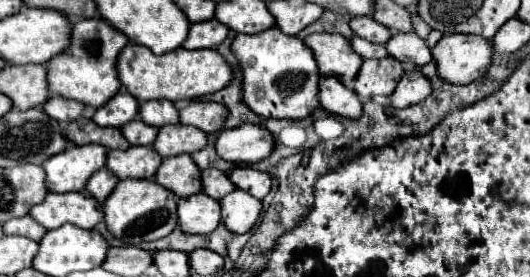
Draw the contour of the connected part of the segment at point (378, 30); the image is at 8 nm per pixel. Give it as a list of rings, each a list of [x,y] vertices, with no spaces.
[[[352,17],[350,29],[354,31],[354,35],[372,43],[384,45],[390,39],[390,31],[384,25],[378,25],[372,17]]]

